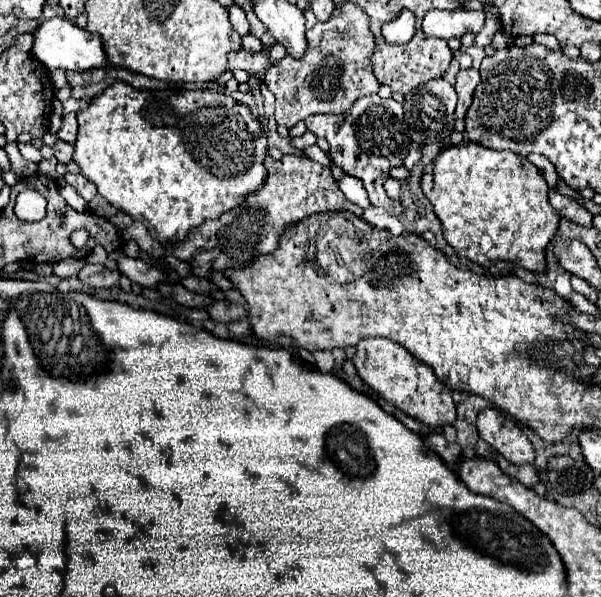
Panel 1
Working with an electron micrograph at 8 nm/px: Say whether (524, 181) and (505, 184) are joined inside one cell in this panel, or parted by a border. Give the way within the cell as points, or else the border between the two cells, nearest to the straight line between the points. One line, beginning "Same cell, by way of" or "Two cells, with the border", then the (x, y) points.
Same cell, by way of (513, 182)

